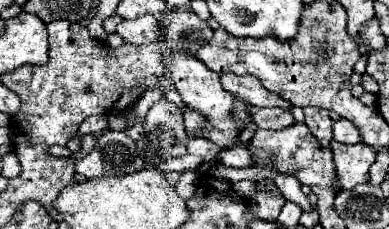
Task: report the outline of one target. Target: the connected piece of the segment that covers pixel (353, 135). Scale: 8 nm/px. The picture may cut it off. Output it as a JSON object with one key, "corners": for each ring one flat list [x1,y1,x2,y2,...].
{"corners":[[348,120,334,122,334,138,342,144,356,144,362,140,360,130,356,130,356,126,352,126,352,122]]}

